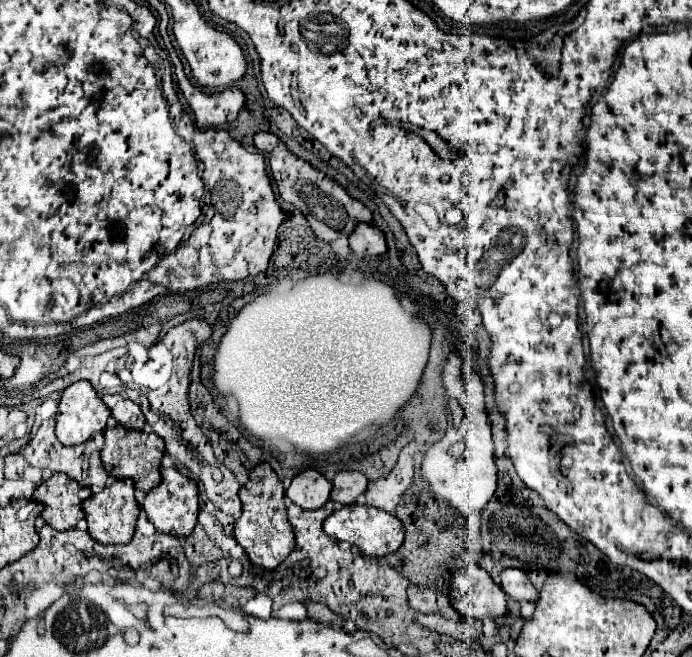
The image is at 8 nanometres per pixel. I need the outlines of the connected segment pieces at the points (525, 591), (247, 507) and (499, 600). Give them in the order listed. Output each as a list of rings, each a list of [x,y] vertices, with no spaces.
[[[505,568],[499,574],[499,578],[501,578],[501,588],[513,600],[517,600],[517,602],[521,602],[521,600],[535,602],[537,600],[537,590],[535,590],[535,586],[531,584],[529,576],[523,570],[519,570],[519,568]]]
[[[263,462],[251,470],[249,480],[241,486],[239,498],[243,502],[243,514],[235,522],[233,538],[243,546],[249,560],[255,566],[275,570],[295,548],[295,534],[285,514],[285,488],[273,468]]]
[[[469,566],[451,578],[451,606],[463,618],[501,618],[507,614],[503,590],[481,566]]]

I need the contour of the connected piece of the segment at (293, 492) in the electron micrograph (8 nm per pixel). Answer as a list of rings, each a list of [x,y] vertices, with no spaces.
[[[309,468],[299,472],[291,486],[287,488],[287,496],[293,504],[301,506],[303,510],[317,510],[329,500],[331,482],[325,480],[317,470]]]

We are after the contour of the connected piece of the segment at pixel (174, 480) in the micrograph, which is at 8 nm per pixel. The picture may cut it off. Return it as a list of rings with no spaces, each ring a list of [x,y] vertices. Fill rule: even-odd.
[[[161,468],[161,484],[147,492],[143,500],[143,510],[147,512],[147,518],[155,524],[155,528],[163,534],[175,534],[175,536],[189,536],[197,524],[197,512],[199,512],[199,490],[197,482],[183,476],[175,468]]]

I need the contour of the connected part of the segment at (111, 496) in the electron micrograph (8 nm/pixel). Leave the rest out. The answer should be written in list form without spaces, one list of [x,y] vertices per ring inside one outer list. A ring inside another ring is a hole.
[[[131,478],[115,480],[111,486],[101,490],[99,494],[93,494],[83,502],[85,518],[89,524],[89,534],[101,542],[101,544],[127,544],[133,538],[135,524],[141,512],[141,506],[135,500],[135,484]]]

